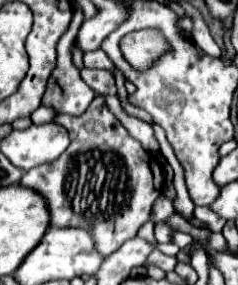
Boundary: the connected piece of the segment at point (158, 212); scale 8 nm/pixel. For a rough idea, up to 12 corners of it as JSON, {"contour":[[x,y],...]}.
{"contour":[[160,195],[152,207],[150,220],[164,221],[173,213],[171,200]]}

